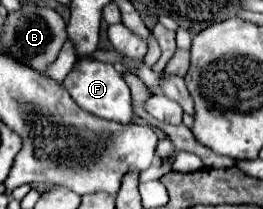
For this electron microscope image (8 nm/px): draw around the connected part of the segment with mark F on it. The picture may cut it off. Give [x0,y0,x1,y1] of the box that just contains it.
[64,61,132,123]

